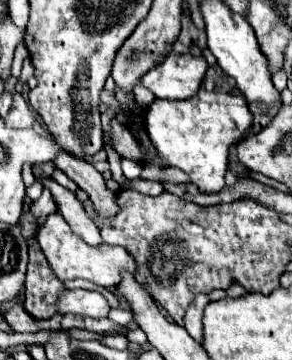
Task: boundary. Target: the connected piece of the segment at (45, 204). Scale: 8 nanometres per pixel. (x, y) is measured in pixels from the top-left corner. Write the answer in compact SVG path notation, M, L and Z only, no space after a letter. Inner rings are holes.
M44 189L44 193L40 195L40 199L32 201L30 211L36 215L38 223L42 223L42 219L44 219L48 213L54 213L54 211L56 211L54 199L52 199L52 195L50 195L50 191L48 191L48 189Z

